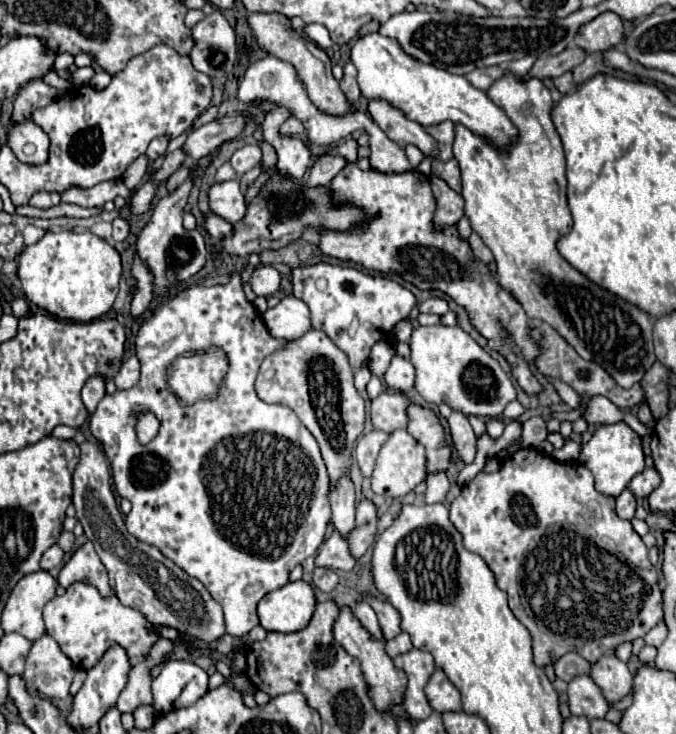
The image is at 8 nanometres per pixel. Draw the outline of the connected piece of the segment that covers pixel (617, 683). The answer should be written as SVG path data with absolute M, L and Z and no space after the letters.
M614 654L602 656L598 662L594 662L588 674L608 702L624 698L632 688L632 672L628 670L626 662L618 660Z

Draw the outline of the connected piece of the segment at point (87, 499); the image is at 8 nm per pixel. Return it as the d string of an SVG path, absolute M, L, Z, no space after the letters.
M94 442L80 444L80 460L72 480L74 480L72 500L76 506L76 518L84 526L86 538L94 544L96 554L106 566L110 586L118 596L118 600L124 606L140 610L148 622L156 626L172 626L182 634L188 634L202 642L212 642L224 636L226 628L222 608L204 588L204 584L188 576L158 548L128 536L122 512L112 494L110 466L98 444Z

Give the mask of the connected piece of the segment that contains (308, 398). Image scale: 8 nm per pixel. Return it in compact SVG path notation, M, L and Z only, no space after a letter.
M310 330L286 348L264 358L254 382L256 394L268 404L284 404L292 408L300 422L316 438L326 462L332 484L340 472L350 472L350 456L356 438L364 430L364 400L354 388L352 366L348 356L320 330Z

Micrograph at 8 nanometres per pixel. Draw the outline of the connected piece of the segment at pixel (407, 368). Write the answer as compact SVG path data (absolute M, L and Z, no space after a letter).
M394 354L394 358L390 360L390 366L384 374L384 380L386 380L386 384L390 384L396 390L410 392L414 388L414 368L412 368L410 360Z

